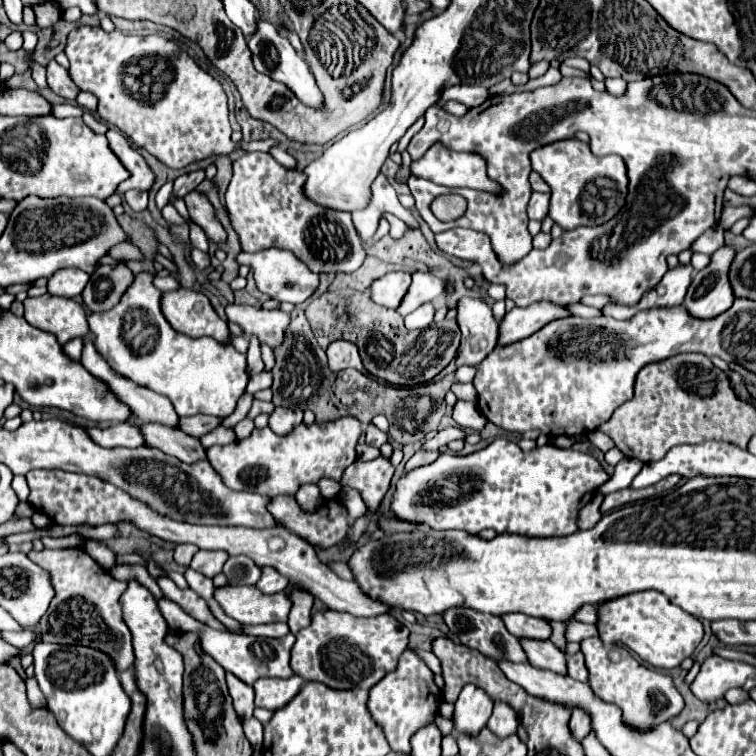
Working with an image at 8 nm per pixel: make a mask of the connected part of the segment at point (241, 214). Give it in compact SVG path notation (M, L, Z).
M246 153L238 161L234 161L234 175L224 199L232 217L232 225L240 235L242 249L290 249L316 273L356 271L362 265L366 253L360 237L356 235L350 213L314 205L304 197L302 183L302 171L282 167L268 153Z

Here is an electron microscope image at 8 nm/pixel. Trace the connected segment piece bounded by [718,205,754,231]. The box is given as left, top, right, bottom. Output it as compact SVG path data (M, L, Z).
M724 205L724 207L722 207L722 217L720 217L718 225L720 225L724 231L728 231L738 219L742 219L742 217L752 217L752 215L754 215L754 211L752 211L748 205L739 207Z

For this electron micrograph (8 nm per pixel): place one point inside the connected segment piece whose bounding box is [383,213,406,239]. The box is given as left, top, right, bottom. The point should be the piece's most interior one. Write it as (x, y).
(397, 226)

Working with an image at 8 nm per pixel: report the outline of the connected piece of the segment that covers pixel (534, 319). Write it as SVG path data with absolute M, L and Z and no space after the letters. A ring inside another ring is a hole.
M538 301L530 307L514 307L508 311L500 323L500 339L498 347L504 347L508 343L516 343L532 333L536 333L540 327L550 323L552 319L568 317L570 313L562 305L554 305L548 301Z

